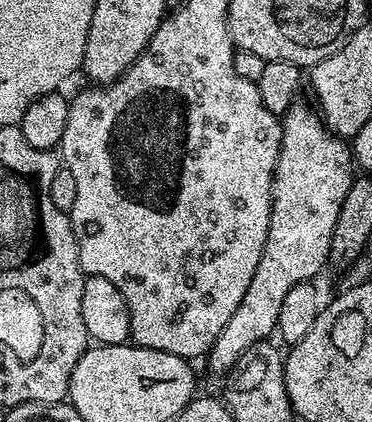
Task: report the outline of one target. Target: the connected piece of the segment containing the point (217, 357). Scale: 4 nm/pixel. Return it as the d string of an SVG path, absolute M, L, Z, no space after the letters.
M294 102L281 117L282 141L272 182L272 214L268 222L264 254L260 254L260 266L256 266L256 274L252 274L248 294L244 294L240 306L236 306L236 314L232 314L228 326L220 330L216 342L210 347L208 361L210 360L210 368L214 372L229 373L244 350L263 343L270 335L273 337L280 318L280 306L284 303L288 290L292 290L292 286L297 284L313 281L313 276L322 267L327 267L330 259L330 239L336 226L336 218L340 214L340 206L356 178L356 165L352 159L351 145L343 137L335 136L321 115L311 108Z

